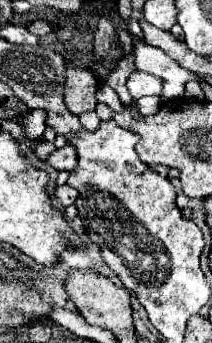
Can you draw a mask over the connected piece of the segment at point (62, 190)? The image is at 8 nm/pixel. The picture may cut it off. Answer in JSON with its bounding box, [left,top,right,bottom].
[54,185,76,207]

